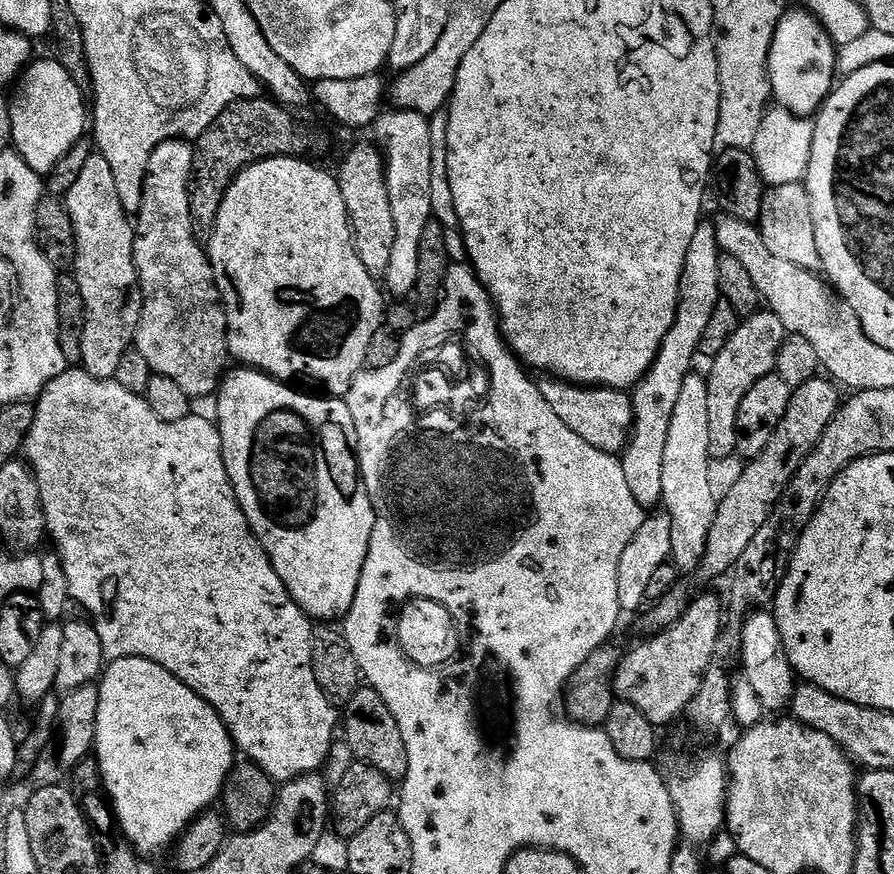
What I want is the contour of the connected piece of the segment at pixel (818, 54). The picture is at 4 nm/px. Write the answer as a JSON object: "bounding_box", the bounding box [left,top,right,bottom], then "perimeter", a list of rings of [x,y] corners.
{"bounding_box":[769,11,838,118],"perimeter":[[[789,11],[777,28],[769,72],[775,103],[795,116],[808,118],[819,113],[824,101],[832,94],[838,76],[838,48],[811,11],[803,11]]]}

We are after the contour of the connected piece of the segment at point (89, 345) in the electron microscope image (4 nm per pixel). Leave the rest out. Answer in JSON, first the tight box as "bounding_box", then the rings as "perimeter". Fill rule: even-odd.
{"bounding_box":[66,154,144,380],"perimeter":[[[94,154],[82,168],[78,182],[66,193],[68,213],[76,231],[77,257],[74,261],[74,279],[80,285],[84,299],[84,323],[78,336],[84,371],[99,380],[111,380],[116,375],[122,358],[133,347],[140,315],[144,313],[144,292],[140,288],[140,271],[136,268],[137,229],[132,229],[129,209],[120,197],[118,181],[107,158]]]}

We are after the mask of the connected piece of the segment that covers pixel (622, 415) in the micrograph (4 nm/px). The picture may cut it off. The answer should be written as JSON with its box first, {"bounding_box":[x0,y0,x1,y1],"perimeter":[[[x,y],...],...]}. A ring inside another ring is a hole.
{"bounding_box":[542,382,636,454],"perimeter":[[[548,382],[542,391],[546,402],[583,440],[592,446],[613,454],[623,453],[627,448],[636,423],[636,414],[632,409],[632,397],[627,391],[618,388],[597,388],[581,386],[567,382]]]}

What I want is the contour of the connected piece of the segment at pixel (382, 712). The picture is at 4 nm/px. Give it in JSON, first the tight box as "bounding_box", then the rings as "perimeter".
{"bounding_box":[346,686,408,782],"perimeter":[[[371,686],[361,687],[347,701],[348,704],[348,737],[346,743],[352,749],[357,761],[372,764],[389,776],[393,782],[399,781],[408,774],[408,744],[392,708],[382,698],[382,694]]]}

